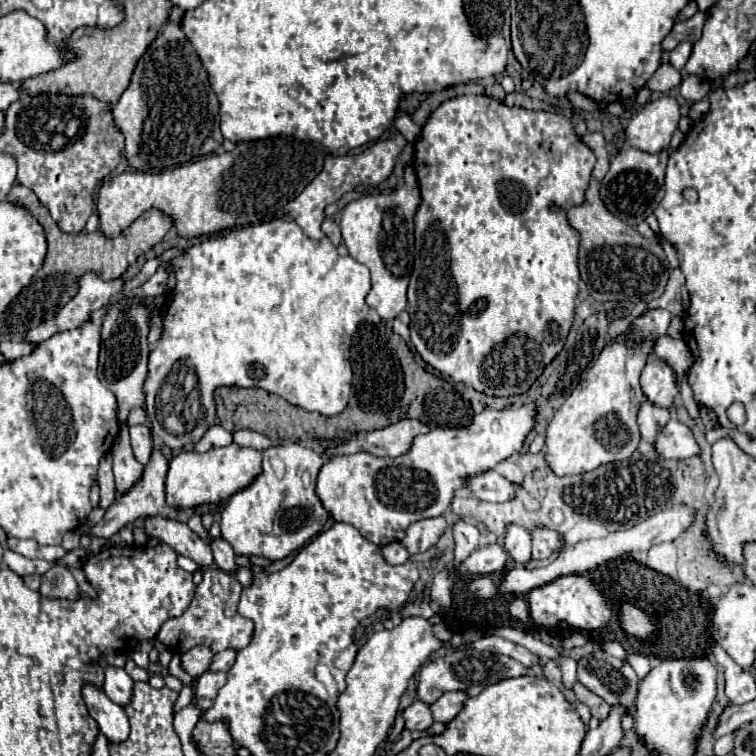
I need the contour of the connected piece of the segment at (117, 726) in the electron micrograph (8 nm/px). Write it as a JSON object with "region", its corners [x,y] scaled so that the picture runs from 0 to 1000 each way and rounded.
{"region":[[[111,905],[108,910],[111,929],[116,934],[119,947],[130,955],[132,968],[146,979],[146,981],[164,981],[172,971],[169,963],[169,947],[161,934],[151,931],[138,913],[132,913],[124,905]]]}

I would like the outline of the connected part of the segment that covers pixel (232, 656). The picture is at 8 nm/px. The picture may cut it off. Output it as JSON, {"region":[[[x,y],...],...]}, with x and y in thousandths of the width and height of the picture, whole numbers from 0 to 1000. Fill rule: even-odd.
{"region":[[[307,857],[294,860],[294,862],[283,865],[278,886],[296,886],[296,889],[302,889],[302,884],[307,884],[310,873],[312,873],[312,860],[307,860]]]}

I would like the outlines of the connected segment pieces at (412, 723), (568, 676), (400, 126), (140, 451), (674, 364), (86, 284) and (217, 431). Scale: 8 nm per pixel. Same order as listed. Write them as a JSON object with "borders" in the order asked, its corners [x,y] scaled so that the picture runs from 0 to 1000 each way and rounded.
{"borders":[[[[550,926],[545,934],[534,939],[534,950],[537,950],[537,963],[542,966],[566,966],[574,958],[569,937],[556,926]]],[[[738,868],[738,870],[733,870],[733,876],[738,878],[738,884],[743,889],[746,907],[757,910],[757,905],[762,902],[762,873],[754,868]]],[[[532,151],[532,156],[526,153],[526,156],[521,159],[521,167],[524,167],[526,175],[532,175],[532,177],[537,180],[537,185],[548,185],[550,177],[556,175],[556,167],[550,167],[550,164],[542,159],[540,151]]],[[[193,561],[185,563],[172,563],[172,585],[175,585],[175,598],[185,614],[196,614],[204,593],[204,579],[201,571]]],[[[868,444],[862,452],[862,468],[873,471],[889,489],[894,503],[902,503],[910,487],[918,481],[918,471],[905,450],[892,450],[886,444]]],[[[122,360],[111,362],[106,368],[106,384],[103,384],[103,389],[77,413],[74,421],[69,421],[63,426],[56,426],[53,431],[42,434],[37,439],[37,450],[45,452],[45,455],[53,455],[53,452],[69,447],[71,442],[103,434],[106,429],[116,426],[119,415],[124,410],[130,410],[132,405],[138,405],[161,378],[164,378],[161,368],[138,373],[138,370],[132,370]]],[[[280,563],[272,569],[272,574],[257,587],[257,595],[259,598],[275,598],[280,593],[288,593],[288,590],[302,590],[307,587],[307,571],[296,569],[294,563]]]]}

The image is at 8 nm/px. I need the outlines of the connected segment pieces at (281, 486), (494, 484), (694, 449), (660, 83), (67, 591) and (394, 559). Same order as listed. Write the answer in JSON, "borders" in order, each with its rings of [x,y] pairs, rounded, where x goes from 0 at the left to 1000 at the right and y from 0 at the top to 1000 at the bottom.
{"borders":[[[[384,585],[347,598],[347,627],[323,648],[312,651],[294,675],[294,712],[315,735],[347,735],[360,743],[376,741],[421,709],[437,685],[418,656],[418,630],[429,616],[426,601]]],[[[656,622],[622,630],[616,635],[616,646],[624,651],[627,659],[643,661],[643,664],[667,664],[680,656],[677,640],[667,630],[661,630]]],[[[884,556],[884,561],[870,571],[865,593],[868,598],[873,598],[873,603],[897,608],[926,601],[926,593],[918,585],[915,571],[897,556]]],[[[881,82],[873,85],[873,90],[862,98],[854,111],[854,116],[860,116],[862,122],[886,122],[894,114],[899,114],[899,95]]],[[[71,749],[56,762],[53,786],[61,791],[79,791],[79,794],[103,794],[106,778],[87,749]]],[[[526,714],[505,722],[505,733],[508,733],[508,738],[511,738],[516,746],[532,746],[532,743],[537,743],[537,741],[542,738],[540,728],[537,728],[534,720],[526,717]]]]}

